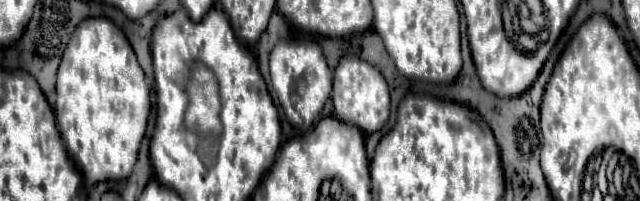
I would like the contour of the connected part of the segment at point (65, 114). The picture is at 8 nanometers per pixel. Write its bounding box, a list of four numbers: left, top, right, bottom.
[55,17,149,181]

